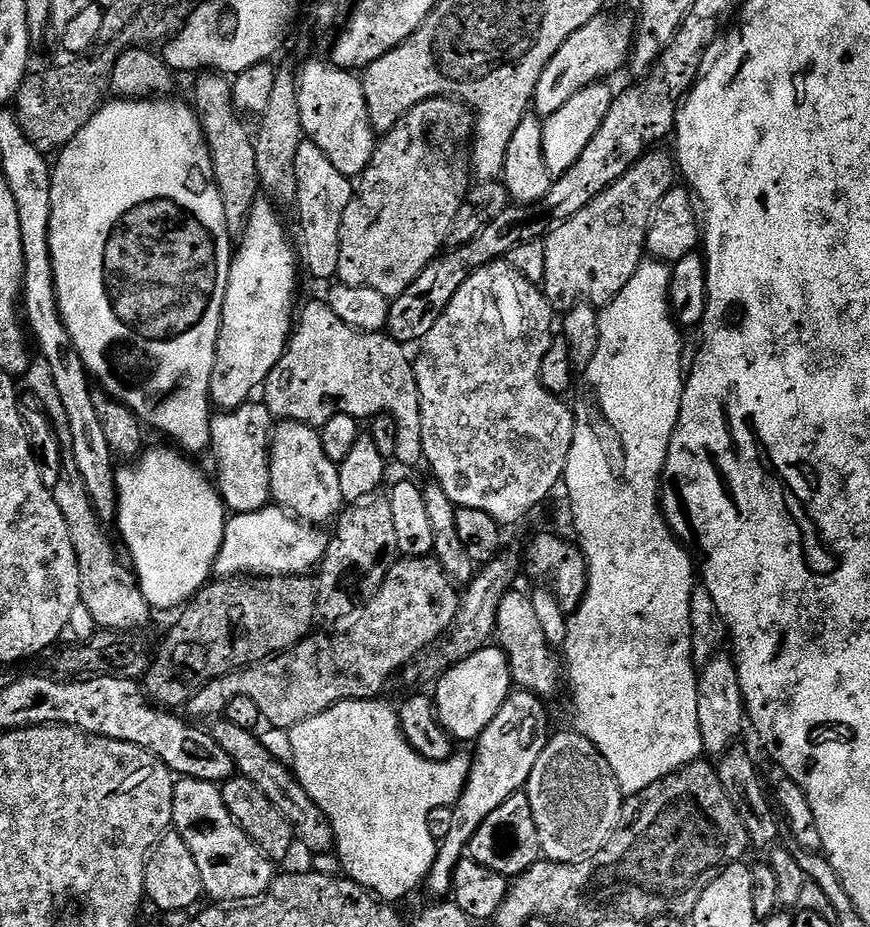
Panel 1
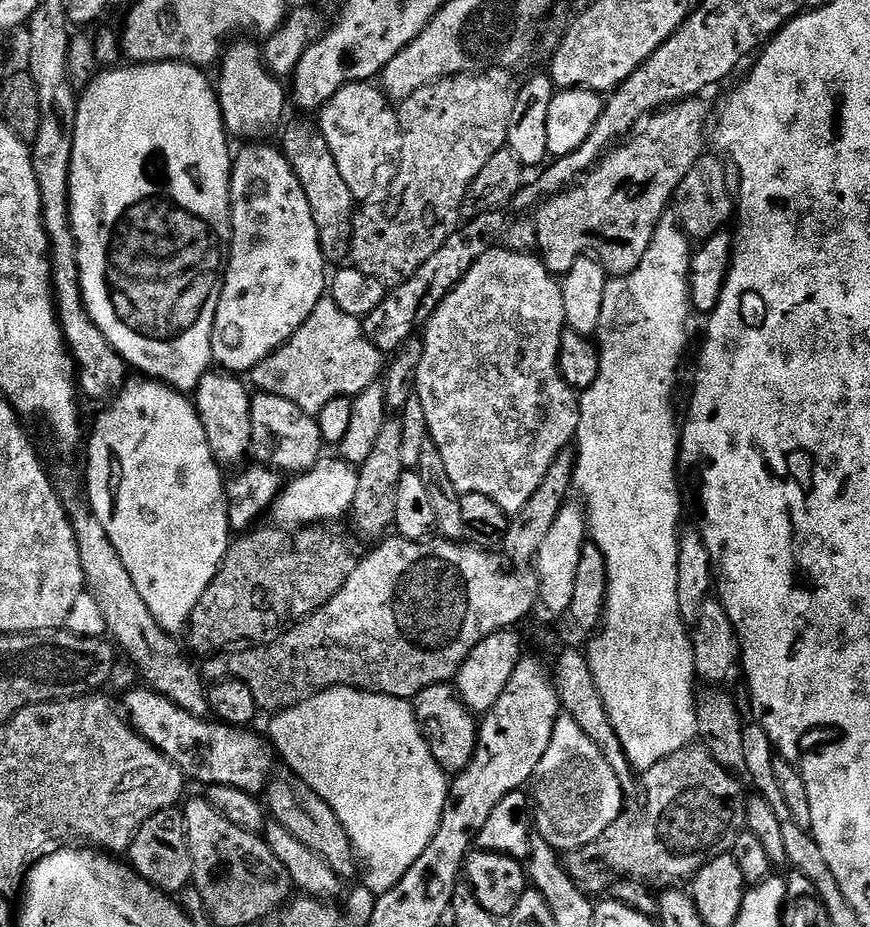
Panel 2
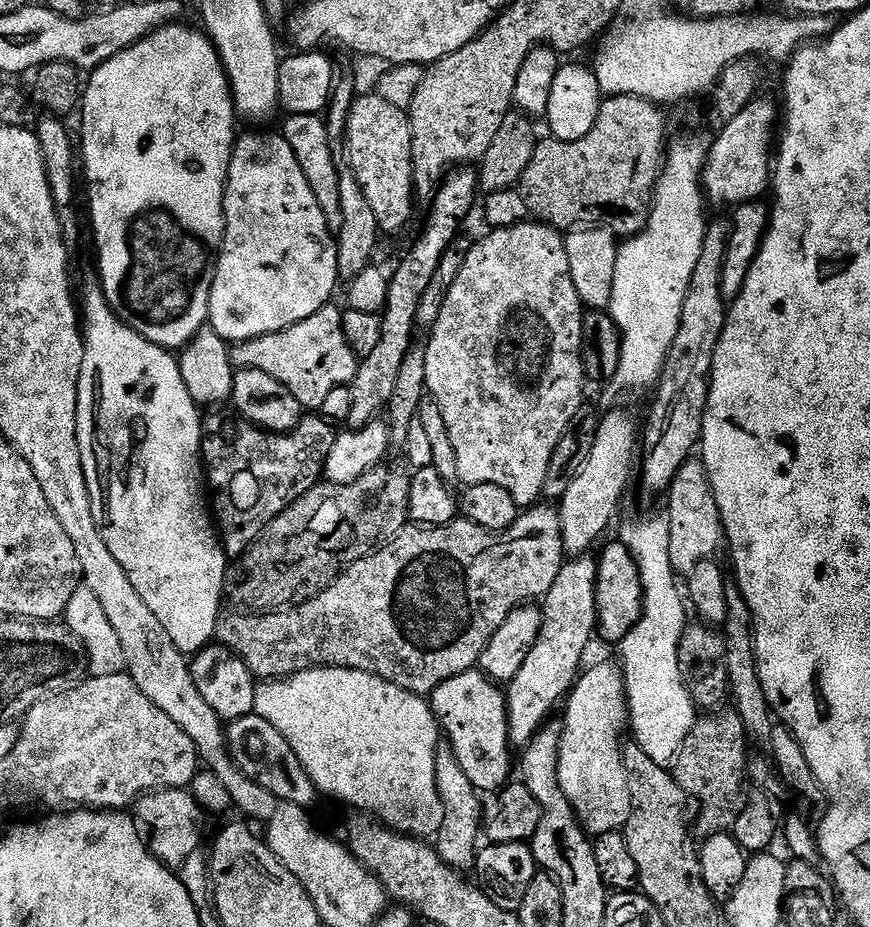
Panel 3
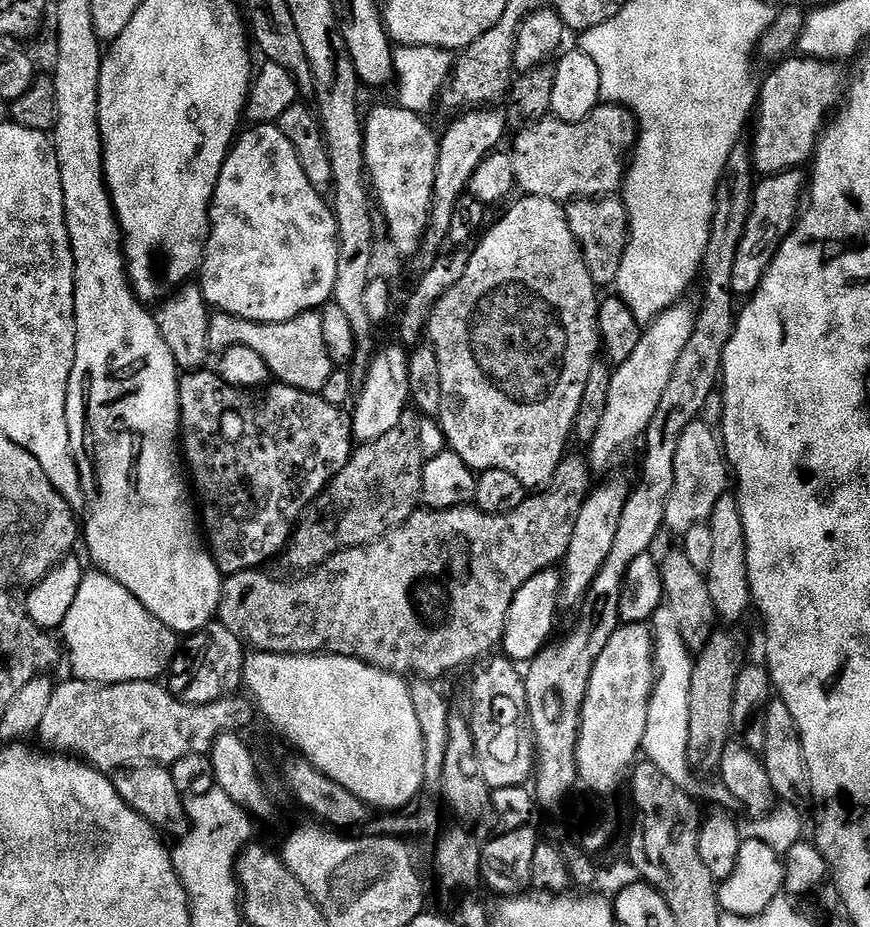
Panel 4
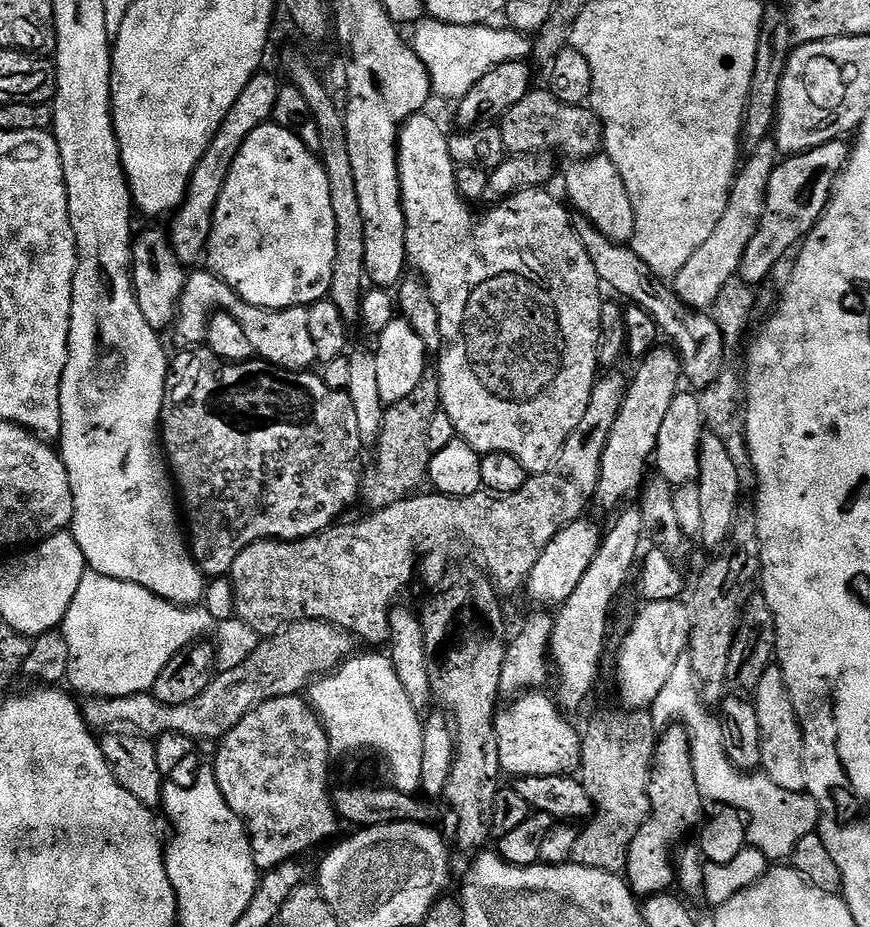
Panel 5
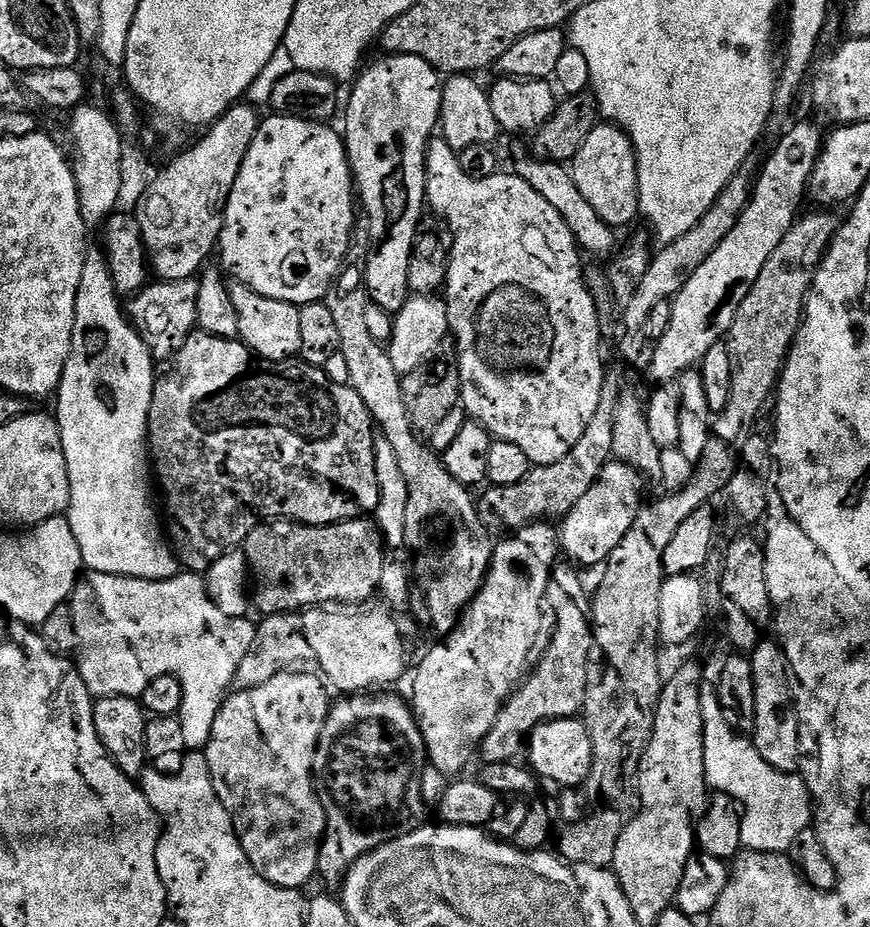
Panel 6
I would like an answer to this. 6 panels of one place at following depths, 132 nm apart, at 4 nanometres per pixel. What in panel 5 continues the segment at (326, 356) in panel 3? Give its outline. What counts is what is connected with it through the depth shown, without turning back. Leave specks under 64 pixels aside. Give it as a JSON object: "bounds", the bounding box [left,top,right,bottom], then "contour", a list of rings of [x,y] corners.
{"bounds":[174,270,317,372],"contour":[[[211,270],[193,271],[188,277],[180,305],[176,311],[174,333],[176,340],[184,350],[196,350],[204,344],[204,335],[208,330],[208,320],[216,312],[230,314],[246,330],[254,345],[256,356],[272,364],[275,368],[284,368],[287,372],[303,372],[317,363],[314,354],[314,342],[310,338],[310,314],[307,307],[299,308],[259,308],[250,306],[224,280],[220,280]]]}

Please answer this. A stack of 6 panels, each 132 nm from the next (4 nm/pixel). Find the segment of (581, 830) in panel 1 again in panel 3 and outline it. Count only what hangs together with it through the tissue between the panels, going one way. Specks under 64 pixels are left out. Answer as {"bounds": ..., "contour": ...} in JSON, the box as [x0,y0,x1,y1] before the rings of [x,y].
{"bounds":[558,663,630,838],"contour":[[[619,663],[613,664],[596,664],[592,669],[585,671],[583,675],[577,679],[570,695],[567,697],[566,705],[568,704],[568,713],[562,716],[562,723],[564,725],[564,733],[560,739],[560,753],[558,754],[558,782],[562,794],[566,794],[566,798],[570,802],[572,809],[576,811],[576,817],[580,819],[580,824],[584,827],[585,832],[589,837],[595,838],[606,834],[607,832],[618,832],[623,829],[626,821],[630,818],[630,786],[626,786],[626,770],[622,766],[622,754],[624,753],[622,747],[622,739],[620,735],[626,732],[630,721],[628,719],[628,695],[624,693],[624,670]]]}

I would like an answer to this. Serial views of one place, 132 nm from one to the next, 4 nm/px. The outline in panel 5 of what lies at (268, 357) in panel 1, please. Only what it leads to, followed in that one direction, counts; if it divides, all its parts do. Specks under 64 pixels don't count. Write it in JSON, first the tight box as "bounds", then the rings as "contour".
{"bounds":[206,122,338,308],"contour":[[[269,122],[258,126],[246,142],[242,142],[242,150],[238,150],[238,158],[228,171],[226,182],[222,186],[222,194],[216,203],[216,220],[212,224],[212,233],[206,253],[207,267],[220,280],[230,286],[230,290],[238,293],[250,306],[259,308],[299,308],[307,306],[325,299],[332,291],[332,279],[334,278],[334,254],[336,253],[336,239],[338,230],[336,229],[336,219],[334,218],[334,205],[330,202],[330,178],[326,178],[326,170],[319,155],[313,149],[304,145],[302,138],[298,138],[290,130],[278,126],[275,122]]]}

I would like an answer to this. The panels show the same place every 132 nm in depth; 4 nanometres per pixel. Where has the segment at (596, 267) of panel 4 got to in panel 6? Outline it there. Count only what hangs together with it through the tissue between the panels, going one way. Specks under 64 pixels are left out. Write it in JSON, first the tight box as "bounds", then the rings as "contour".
{"bounds":[570,122,640,230],"contour":[[[600,122],[594,130],[590,130],[582,150],[578,150],[576,157],[570,161],[570,171],[574,186],[578,186],[586,202],[594,206],[594,214],[598,214],[598,218],[614,230],[620,230],[623,224],[640,216],[636,151],[631,138],[615,124]]]}

